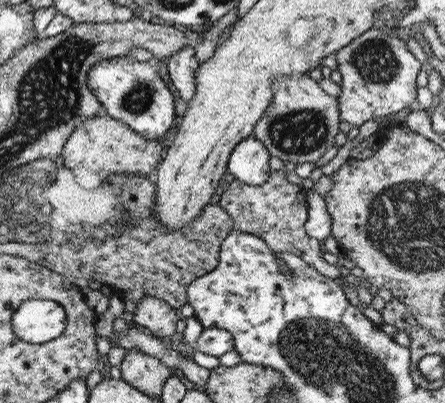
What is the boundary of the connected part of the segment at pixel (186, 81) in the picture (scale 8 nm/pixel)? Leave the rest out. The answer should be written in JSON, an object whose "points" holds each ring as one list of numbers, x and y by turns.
{"points":[[184,46,179,52,167,57,166,72,169,74,171,86,185,103,189,103,194,95,194,70,198,65,194,49,190,46]]}

